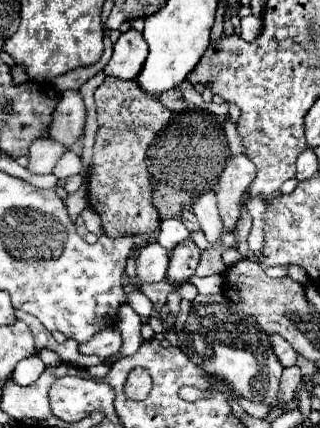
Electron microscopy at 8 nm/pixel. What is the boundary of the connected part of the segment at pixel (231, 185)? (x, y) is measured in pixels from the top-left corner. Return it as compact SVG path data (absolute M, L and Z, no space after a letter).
M229 153L227 165L223 165L223 173L217 179L217 207L225 227L231 231L239 219L239 199L243 191L255 179L255 165L247 157L233 157Z

